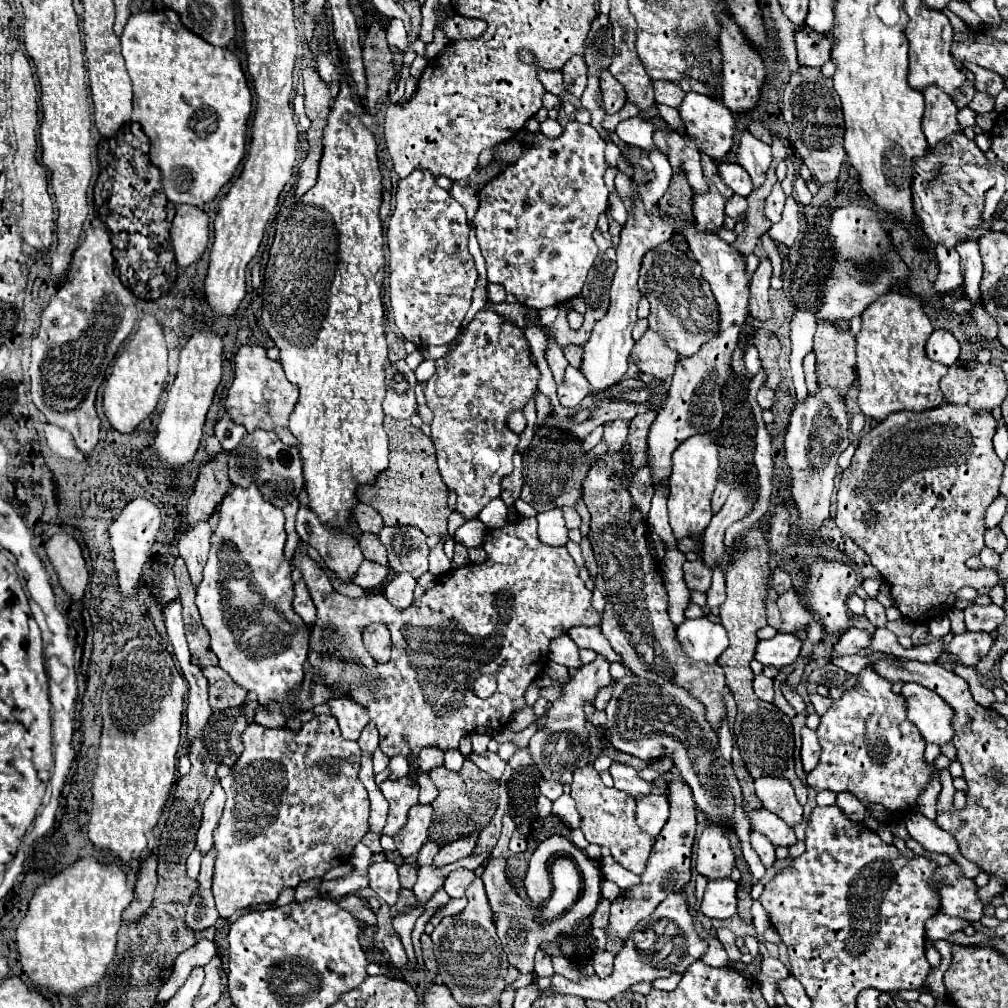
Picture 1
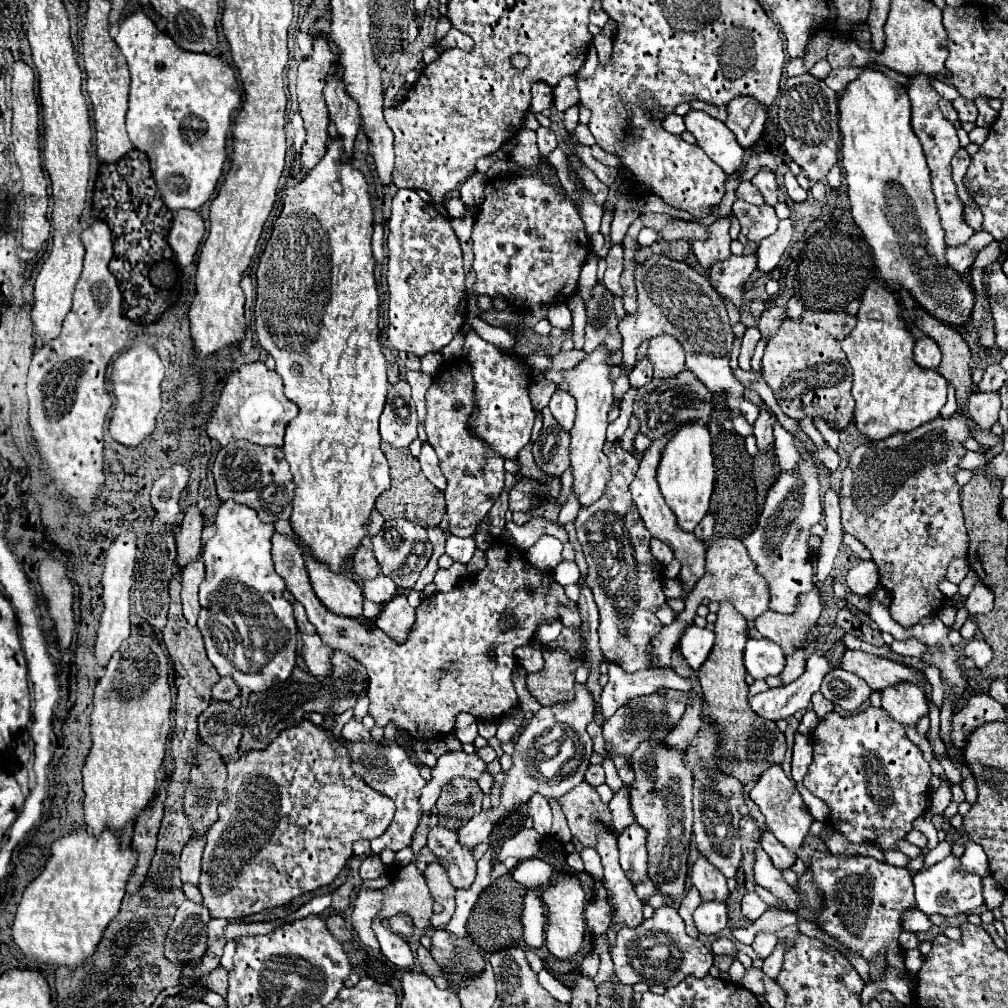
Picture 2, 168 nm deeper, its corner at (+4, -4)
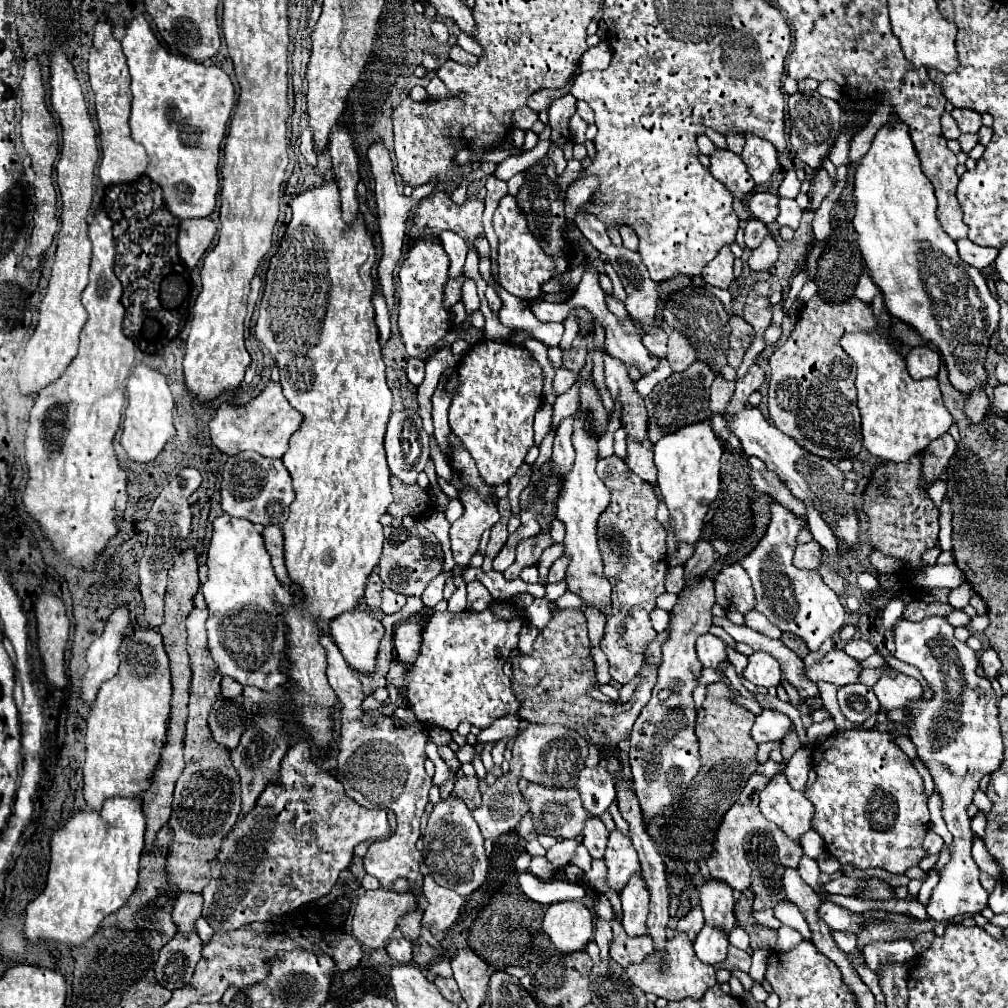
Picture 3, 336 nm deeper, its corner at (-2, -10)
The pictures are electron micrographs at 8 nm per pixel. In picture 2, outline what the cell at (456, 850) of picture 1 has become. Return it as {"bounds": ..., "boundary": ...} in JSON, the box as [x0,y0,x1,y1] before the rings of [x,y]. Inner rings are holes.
{"bounds":[460,684,594,848],"boundary":[[[576,684],[576,698],[572,704],[558,704],[552,708],[540,708],[522,728],[514,742],[512,754],[512,768],[506,772],[500,790],[500,806],[482,810],[474,818],[470,818],[460,828],[460,842],[464,846],[474,848],[482,840],[488,838],[492,828],[498,824],[500,818],[510,814],[514,808],[528,802],[528,798],[538,792],[544,798],[560,798],[564,792],[572,790],[582,782],[586,768],[590,766],[592,756],[592,740],[586,734],[586,726],[594,720],[594,700],[586,688],[586,684]],[[542,740],[556,740],[556,742],[542,742]]]}

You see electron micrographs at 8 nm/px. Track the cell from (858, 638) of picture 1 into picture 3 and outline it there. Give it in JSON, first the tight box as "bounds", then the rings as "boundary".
{"bounds":[752,708,792,744],"boundary":[[[764,708],[762,714],[756,716],[756,722],[752,726],[752,738],[758,744],[770,740],[782,740],[790,728],[792,728],[792,720],[786,714]]]}

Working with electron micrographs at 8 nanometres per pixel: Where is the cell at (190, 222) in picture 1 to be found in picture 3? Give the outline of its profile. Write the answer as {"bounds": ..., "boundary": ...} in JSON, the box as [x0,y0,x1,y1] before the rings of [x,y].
{"bounds":[176,218,216,268],"boundary":[[[198,218],[198,220],[182,220],[180,232],[176,238],[178,254],[184,260],[188,268],[194,268],[206,248],[210,246],[212,238],[216,234],[216,226],[210,218]]]}

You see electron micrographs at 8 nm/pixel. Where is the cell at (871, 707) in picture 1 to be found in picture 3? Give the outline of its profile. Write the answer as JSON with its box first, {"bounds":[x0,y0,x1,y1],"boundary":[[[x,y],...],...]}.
{"bounds":[806,730,930,874],"boundary":[[[836,730],[826,742],[812,748],[812,766],[816,772],[816,782],[806,790],[806,798],[816,810],[812,828],[820,832],[826,850],[834,854],[842,866],[880,866],[894,874],[904,874],[906,868],[918,866],[924,854],[922,838],[930,824],[928,796],[924,792],[924,780],[914,762],[904,754],[890,734],[878,730]]]}

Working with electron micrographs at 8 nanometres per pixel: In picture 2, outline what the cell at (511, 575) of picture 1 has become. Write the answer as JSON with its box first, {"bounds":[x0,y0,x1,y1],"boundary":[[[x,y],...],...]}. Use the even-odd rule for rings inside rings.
{"bounds":[272,532,578,740],"boundary":[[[274,532],[272,536],[274,570],[286,582],[288,592],[306,608],[308,620],[320,632],[324,644],[352,652],[368,668],[370,714],[376,724],[384,728],[392,722],[418,740],[450,734],[460,712],[468,712],[478,720],[498,722],[504,712],[516,708],[518,696],[512,684],[512,670],[516,668],[514,648],[528,644],[542,620],[558,618],[556,608],[560,600],[568,608],[578,610],[576,602],[566,598],[564,588],[550,574],[526,570],[518,548],[494,544],[486,550],[486,558],[486,568],[472,580],[462,580],[448,594],[424,598],[416,608],[416,622],[408,640],[396,644],[384,632],[366,628],[360,620],[332,616],[312,592],[298,544],[286,534]],[[528,584],[536,588],[534,594],[526,592]]]}

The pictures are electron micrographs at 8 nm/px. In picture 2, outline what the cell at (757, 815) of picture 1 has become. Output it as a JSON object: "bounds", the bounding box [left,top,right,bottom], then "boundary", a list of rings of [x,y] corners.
{"bounds":[762,832,796,870],"boundary":[[[764,832],[762,834],[762,848],[764,852],[770,856],[772,864],[778,868],[778,870],[788,870],[794,866],[796,862],[796,854],[794,852],[788,852],[788,848],[784,848],[772,832]]]}

